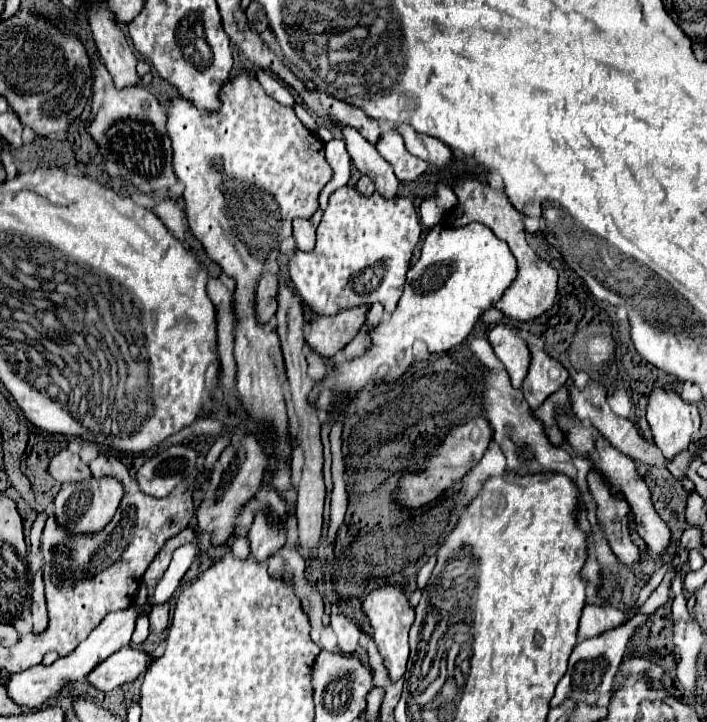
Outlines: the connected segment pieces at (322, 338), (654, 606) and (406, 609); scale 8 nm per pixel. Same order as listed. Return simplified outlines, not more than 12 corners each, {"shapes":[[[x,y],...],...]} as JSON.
{"shapes":[[[366,305],[316,317],[306,343],[324,357],[362,327]],[[673,566],[650,595],[640,613],[652,614],[668,601]],[[384,583],[364,597],[388,677],[402,679],[414,607],[406,587]]]}

